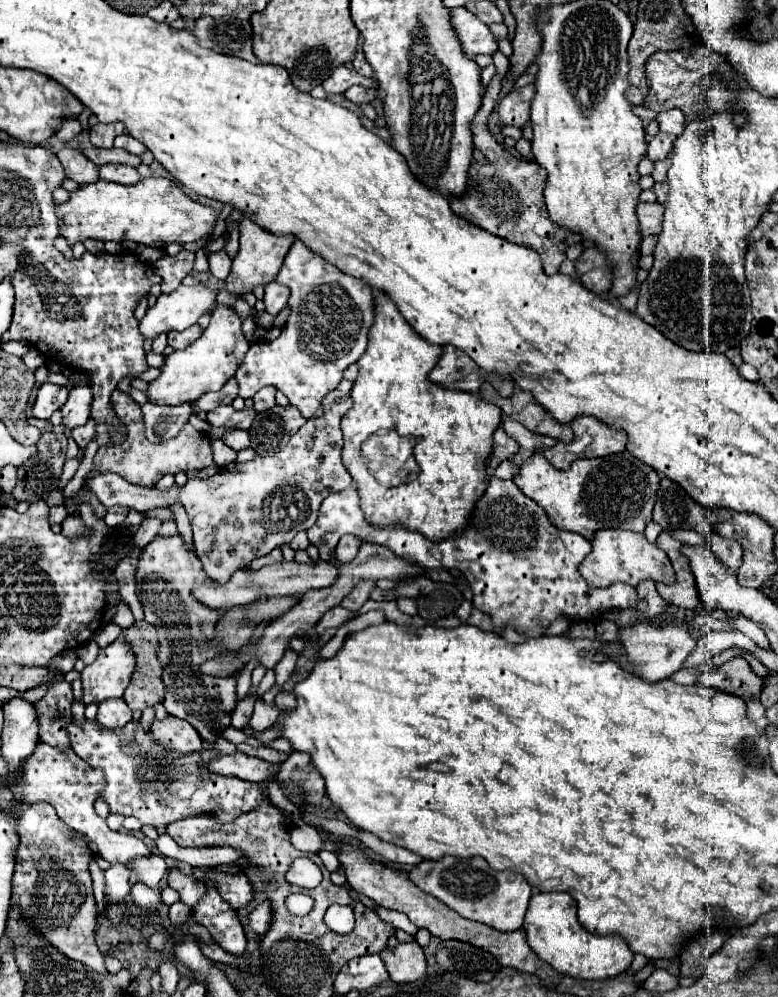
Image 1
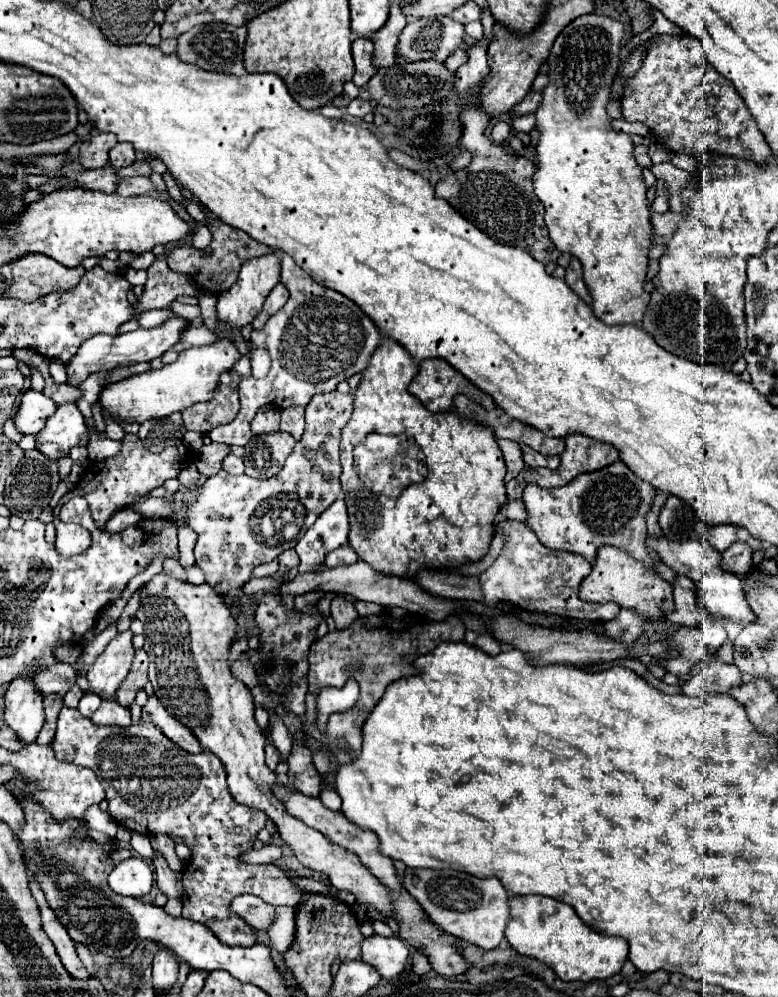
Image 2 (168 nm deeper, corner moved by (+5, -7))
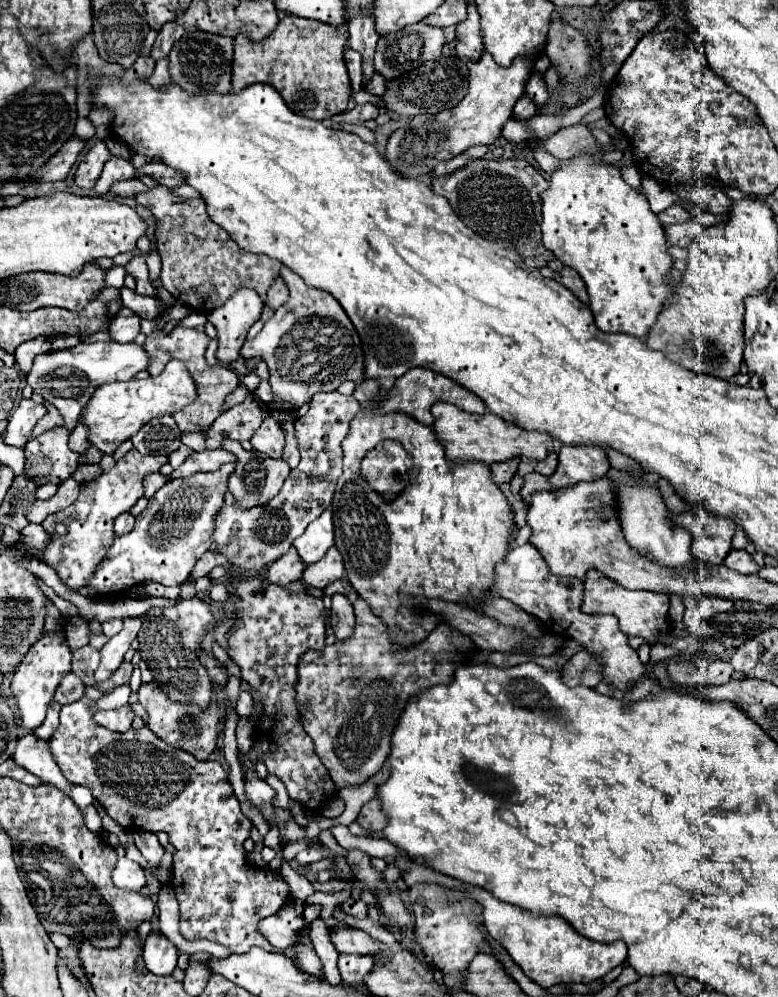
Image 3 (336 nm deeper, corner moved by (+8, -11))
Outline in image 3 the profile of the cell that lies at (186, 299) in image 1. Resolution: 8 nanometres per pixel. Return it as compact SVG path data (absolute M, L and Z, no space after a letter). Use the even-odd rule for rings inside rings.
M79 342L75 348L51 350L39 354L33 360L33 368L27 372L27 384L33 388L35 394L43 396L43 400L51 402L61 412L61 416L65 418L63 428L69 428L69 432L73 432L81 416L81 410L87 406L87 402L93 396L93 390L97 390L101 384L107 382L131 380L137 372L145 370L147 364L149 364L147 352L143 350L143 346L137 346L133 342L129 344Z

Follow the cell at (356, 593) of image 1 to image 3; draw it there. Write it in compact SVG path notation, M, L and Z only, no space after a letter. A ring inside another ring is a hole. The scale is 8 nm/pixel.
M343 594L333 596L329 622L333 626L333 632L335 632L337 640L345 640L345 638L349 638L353 634L355 614L353 614L353 604L349 602L347 596L343 596Z

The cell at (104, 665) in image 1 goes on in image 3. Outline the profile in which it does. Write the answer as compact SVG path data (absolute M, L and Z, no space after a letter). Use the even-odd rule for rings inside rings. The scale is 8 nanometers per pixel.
M125 618L123 620L123 630L119 634L115 634L113 638L109 638L109 642L101 648L101 664L95 672L95 680L101 682L105 678L109 678L121 664L123 664L123 656L129 650L131 642L137 638L137 632L143 624L143 618Z

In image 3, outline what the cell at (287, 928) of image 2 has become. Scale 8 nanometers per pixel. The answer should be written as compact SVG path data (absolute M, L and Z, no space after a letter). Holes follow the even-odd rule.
M307 930L301 932L299 936L301 936L301 938L299 938L299 944L295 946L299 968L301 968L303 972L307 972L307 974L313 974L313 976L325 980L325 976L323 976L323 964L321 964L319 956L315 954L313 946L309 944L309 934L307 934Z

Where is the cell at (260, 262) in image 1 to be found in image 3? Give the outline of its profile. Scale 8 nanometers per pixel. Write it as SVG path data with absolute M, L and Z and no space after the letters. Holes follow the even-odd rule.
M237 290L221 308L207 314L207 320L217 330L217 362L227 366L241 356L241 346L249 328L259 320L263 302L255 290Z

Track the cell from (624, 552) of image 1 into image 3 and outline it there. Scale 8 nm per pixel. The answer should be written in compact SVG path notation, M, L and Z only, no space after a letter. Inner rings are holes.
M595 570L587 572L587 576L585 576L585 598L583 598L581 612L613 614L619 620L619 628L623 634L641 636L641 638L645 638L647 644L663 642L669 632L669 624L667 624L669 596L657 594L657 592L647 592L647 590L627 590Z

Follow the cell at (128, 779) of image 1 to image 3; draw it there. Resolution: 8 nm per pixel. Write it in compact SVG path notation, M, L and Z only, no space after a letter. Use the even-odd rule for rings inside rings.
M81 698L79 702L73 702L69 706L63 706L61 708L61 722L59 722L59 728L55 730L55 734L51 736L49 740L49 746L51 746L51 754L55 756L63 776L71 782L71 784L81 784L81 786L87 786L91 790L91 794L103 804L103 808L107 810L107 814L119 822L125 830L129 832L167 832L169 834L169 842L175 846L175 854L173 855L172 862L172 874L171 874L171 886L175 886L175 894L177 894L177 900L179 900L179 912L181 912L181 934L185 940L199 940L199 938L207 938L207 940L213 940L217 944L223 944L227 948L231 948L231 952L249 952L249 948L253 946L259 946L259 948L265 948L269 952L273 952L275 948L261 936L261 932L257 932L257 924L259 920L263 920L265 916L271 916L275 914L287 900L289 900L289 886L287 882L281 878L279 872L275 870L263 870L263 868L251 868L245 860L245 850L243 850L243 842L249 838L249 832L253 828L253 824L249 822L249 818L241 812L239 808L239 802L233 794L233 788L225 776L225 770L221 768L219 762L199 762L195 760L191 754L187 752L181 752L179 748L169 748L167 742L163 742L161 738L157 738L149 728L139 728L139 730L133 730L129 728L127 732L119 734L119 732L111 732L99 724L93 724L93 712L99 712L101 708L97 706L95 700L89 700L89 698Z

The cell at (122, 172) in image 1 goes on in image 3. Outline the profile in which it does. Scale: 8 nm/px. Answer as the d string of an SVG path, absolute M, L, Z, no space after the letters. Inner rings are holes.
M155 186L153 190L135 196L135 202L149 208L157 220L155 248L163 264L161 282L173 298L201 314L219 308L239 288L253 288L263 302L267 300L267 290L279 276L281 262L265 254L249 254L241 250L231 236L209 218L203 200L183 200L169 188Z

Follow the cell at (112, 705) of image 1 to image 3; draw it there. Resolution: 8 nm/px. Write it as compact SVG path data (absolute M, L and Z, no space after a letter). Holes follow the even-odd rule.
M129 704L123 706L123 708L117 708L117 710L107 710L107 712L97 712L95 714L97 724L105 726L107 730L113 730L113 732L129 730L133 718L135 718L135 712Z

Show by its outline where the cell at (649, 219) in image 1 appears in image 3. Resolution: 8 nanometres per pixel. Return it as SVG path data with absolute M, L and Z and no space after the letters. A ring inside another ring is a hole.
M701 214L701 216L693 216L691 220L683 222L683 224L671 224L665 228L667 234L667 242L671 246L681 246L687 248L693 242L693 236L699 236L705 228L713 226L713 224L721 224L725 222L725 216L715 216L715 214Z

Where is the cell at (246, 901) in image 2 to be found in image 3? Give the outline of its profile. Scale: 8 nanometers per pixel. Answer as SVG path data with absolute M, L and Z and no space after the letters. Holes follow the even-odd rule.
M289 900L289 904L285 904L285 908L281 908L281 912L263 918L259 922L259 932L277 948L277 950L289 950L293 948L293 944L297 944L297 936L299 932L305 928L305 920L303 920L303 910L305 904L303 900Z

